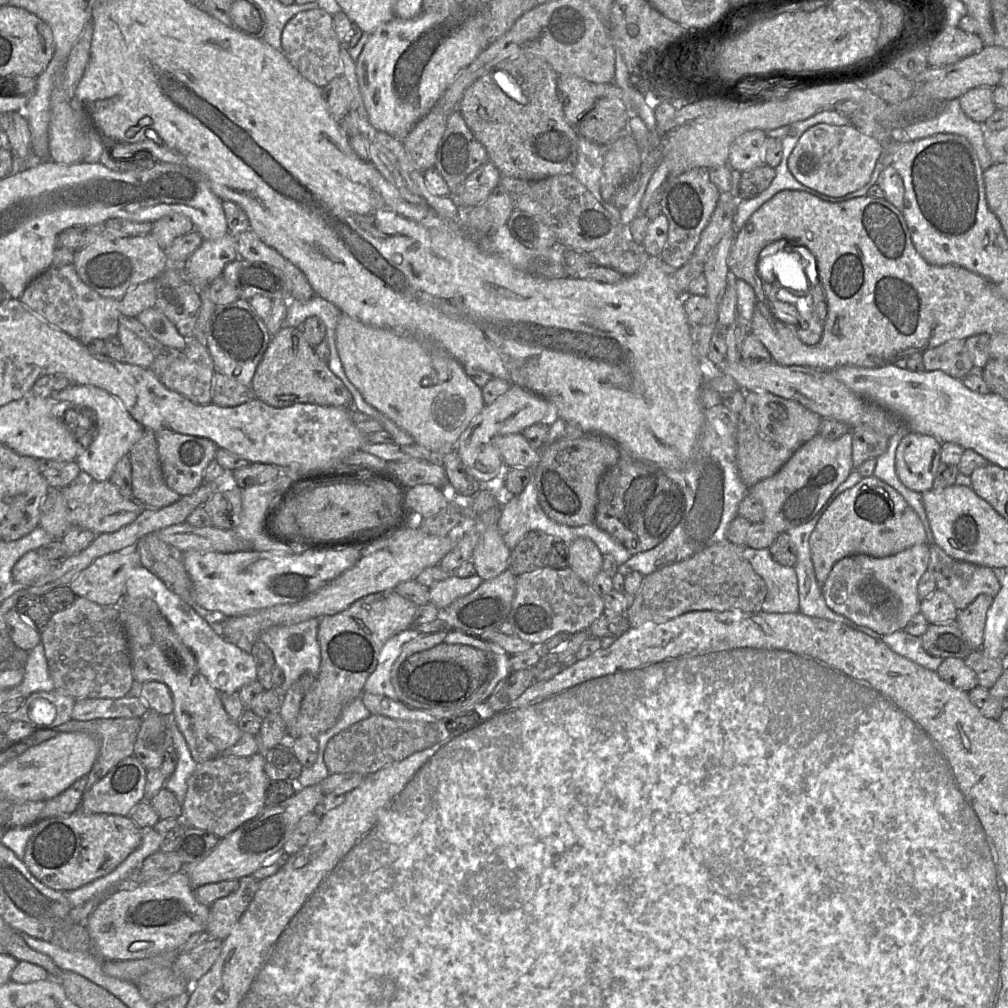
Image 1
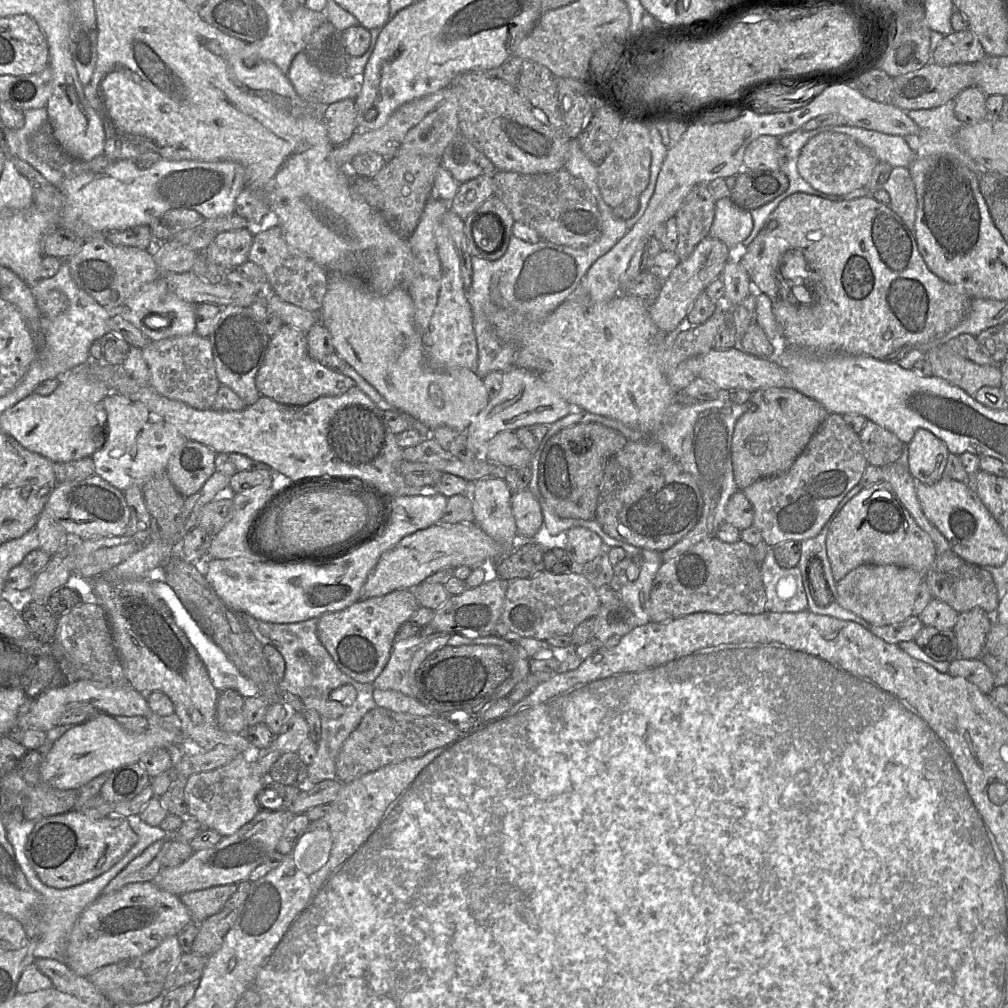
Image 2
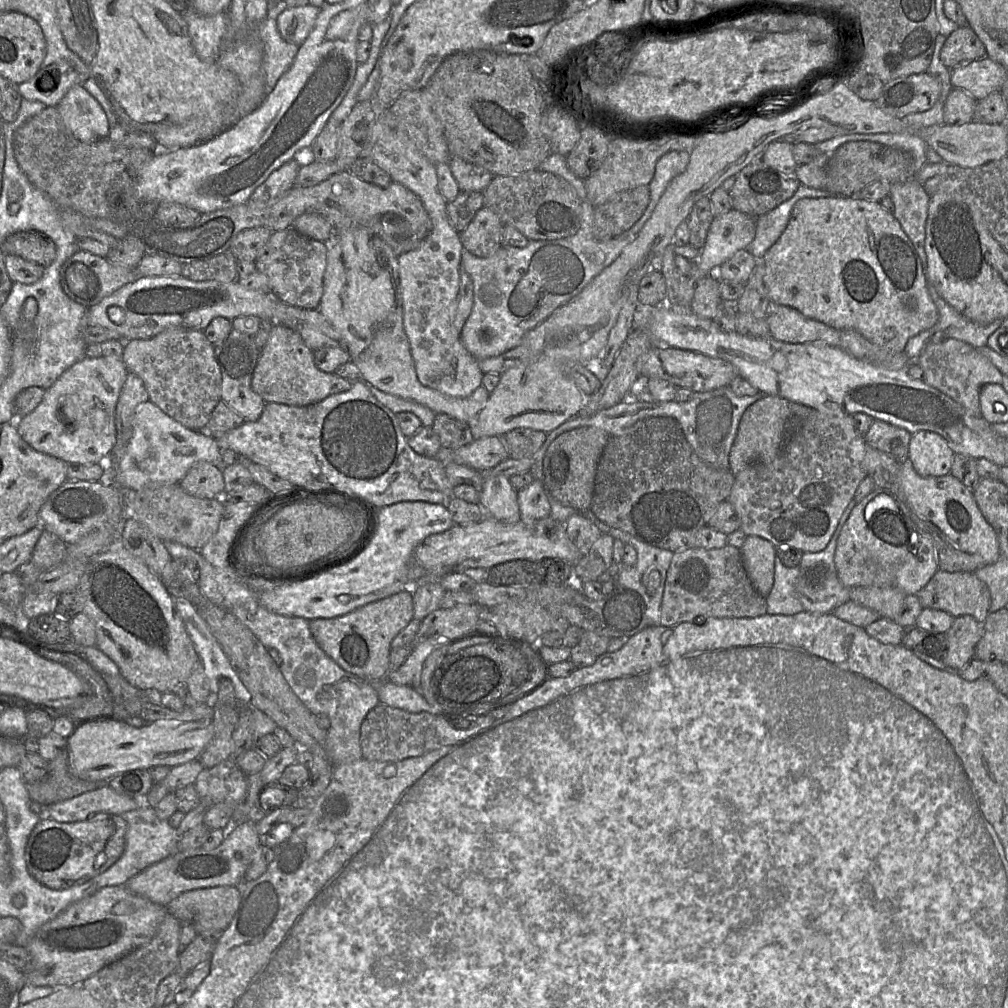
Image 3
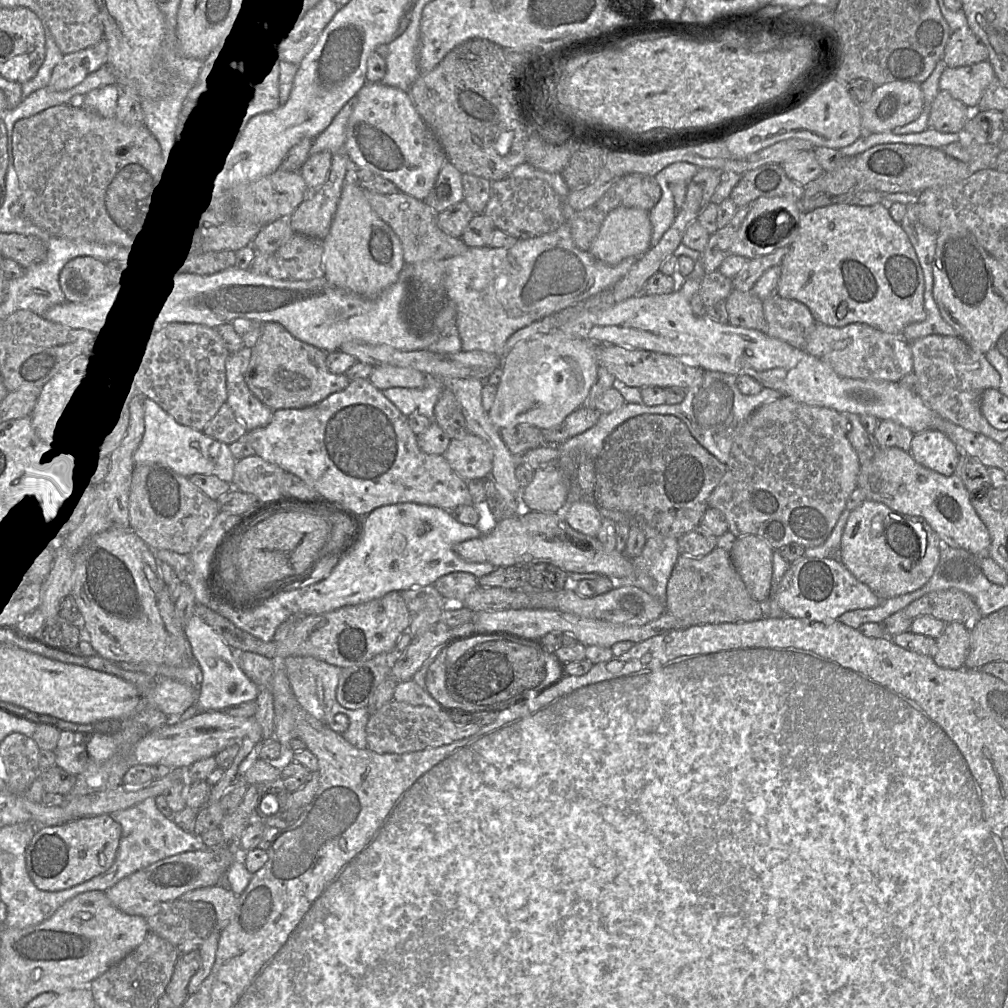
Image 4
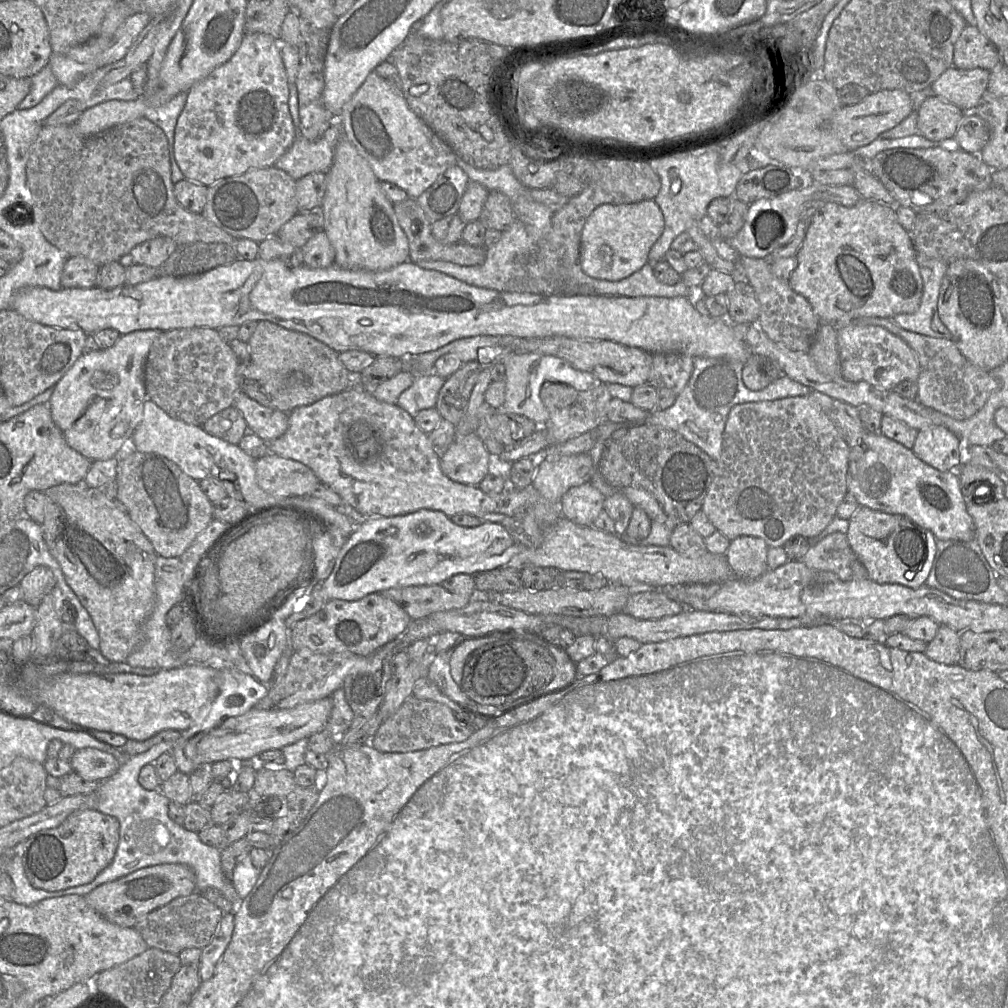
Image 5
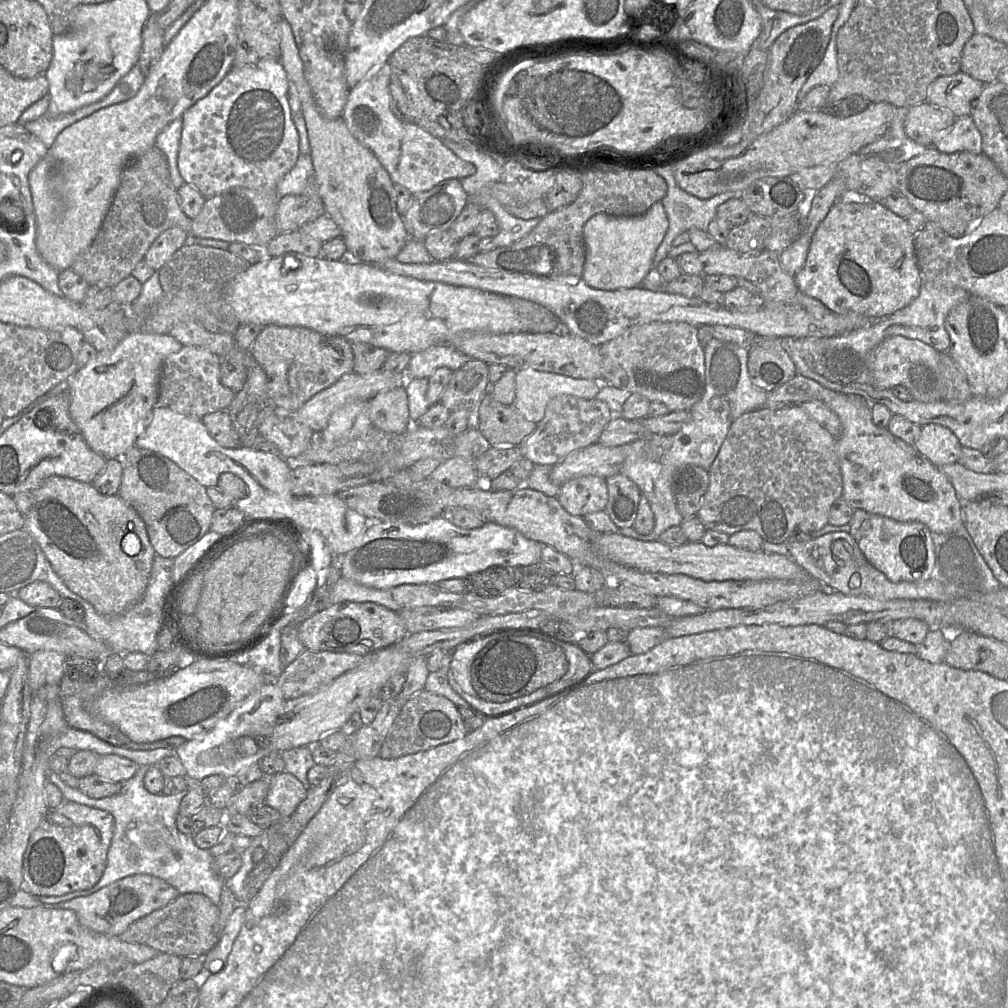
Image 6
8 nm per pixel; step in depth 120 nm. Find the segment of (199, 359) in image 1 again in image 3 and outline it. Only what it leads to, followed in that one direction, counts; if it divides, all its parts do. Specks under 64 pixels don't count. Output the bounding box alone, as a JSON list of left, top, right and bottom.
[122,327,222,431]

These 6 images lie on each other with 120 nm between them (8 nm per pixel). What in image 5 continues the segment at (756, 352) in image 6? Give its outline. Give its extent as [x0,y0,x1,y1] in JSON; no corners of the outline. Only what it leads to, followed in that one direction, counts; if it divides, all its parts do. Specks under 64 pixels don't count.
[742,354,784,391]

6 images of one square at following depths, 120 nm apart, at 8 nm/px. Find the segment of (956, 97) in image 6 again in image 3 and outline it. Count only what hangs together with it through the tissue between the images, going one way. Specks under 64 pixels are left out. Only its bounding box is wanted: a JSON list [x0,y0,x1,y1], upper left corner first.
[950,56,1006,100]

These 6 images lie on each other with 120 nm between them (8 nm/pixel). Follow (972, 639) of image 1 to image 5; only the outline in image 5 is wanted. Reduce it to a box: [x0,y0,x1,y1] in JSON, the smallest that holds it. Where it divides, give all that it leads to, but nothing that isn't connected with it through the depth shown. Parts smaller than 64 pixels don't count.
[924,625,960,665]

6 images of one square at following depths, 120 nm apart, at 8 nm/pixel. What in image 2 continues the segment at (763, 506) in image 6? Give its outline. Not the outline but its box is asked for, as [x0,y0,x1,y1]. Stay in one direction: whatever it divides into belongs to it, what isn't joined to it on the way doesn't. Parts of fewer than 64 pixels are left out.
[741,414,868,546]

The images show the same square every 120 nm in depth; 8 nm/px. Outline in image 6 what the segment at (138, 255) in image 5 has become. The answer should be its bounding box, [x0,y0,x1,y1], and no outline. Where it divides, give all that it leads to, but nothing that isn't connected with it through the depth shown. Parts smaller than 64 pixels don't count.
[143,227,188,271]

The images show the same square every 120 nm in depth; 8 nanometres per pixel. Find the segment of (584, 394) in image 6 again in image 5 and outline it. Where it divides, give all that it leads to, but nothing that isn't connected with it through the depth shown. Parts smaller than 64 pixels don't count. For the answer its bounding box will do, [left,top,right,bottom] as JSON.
[501,353,597,426]

